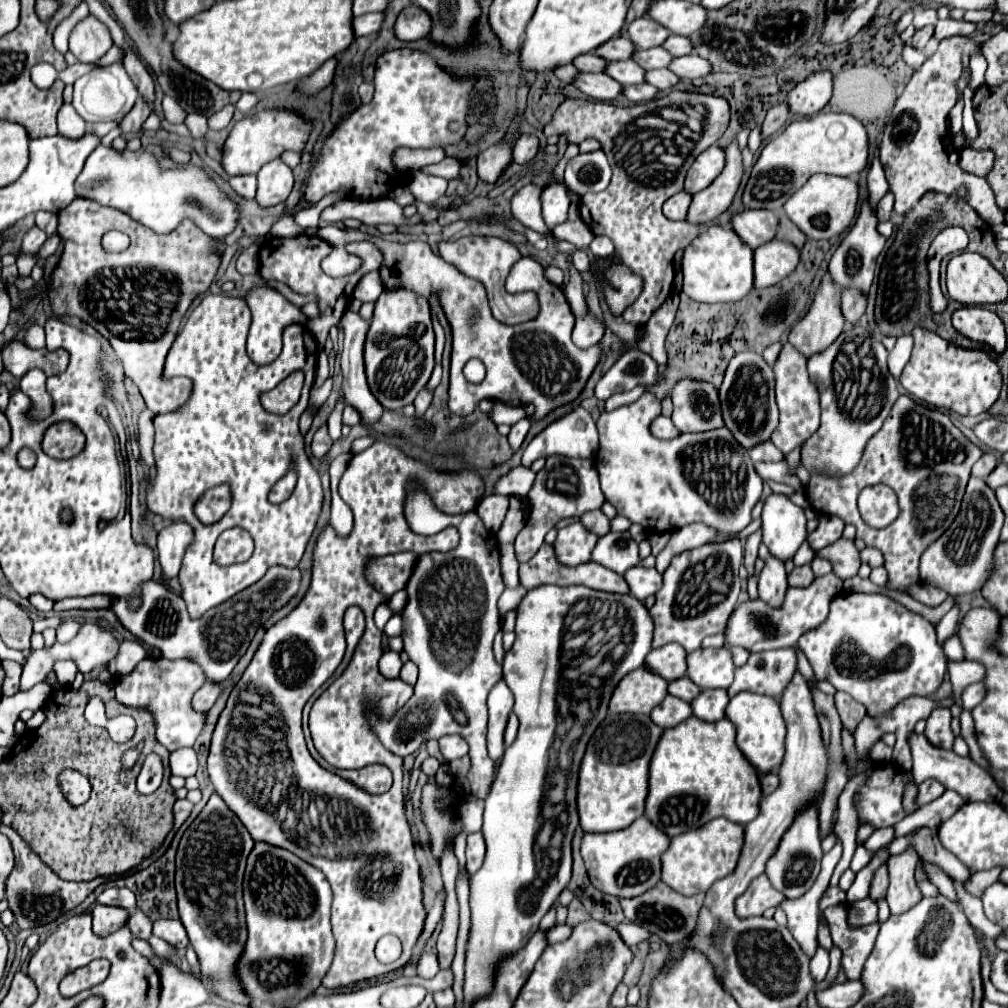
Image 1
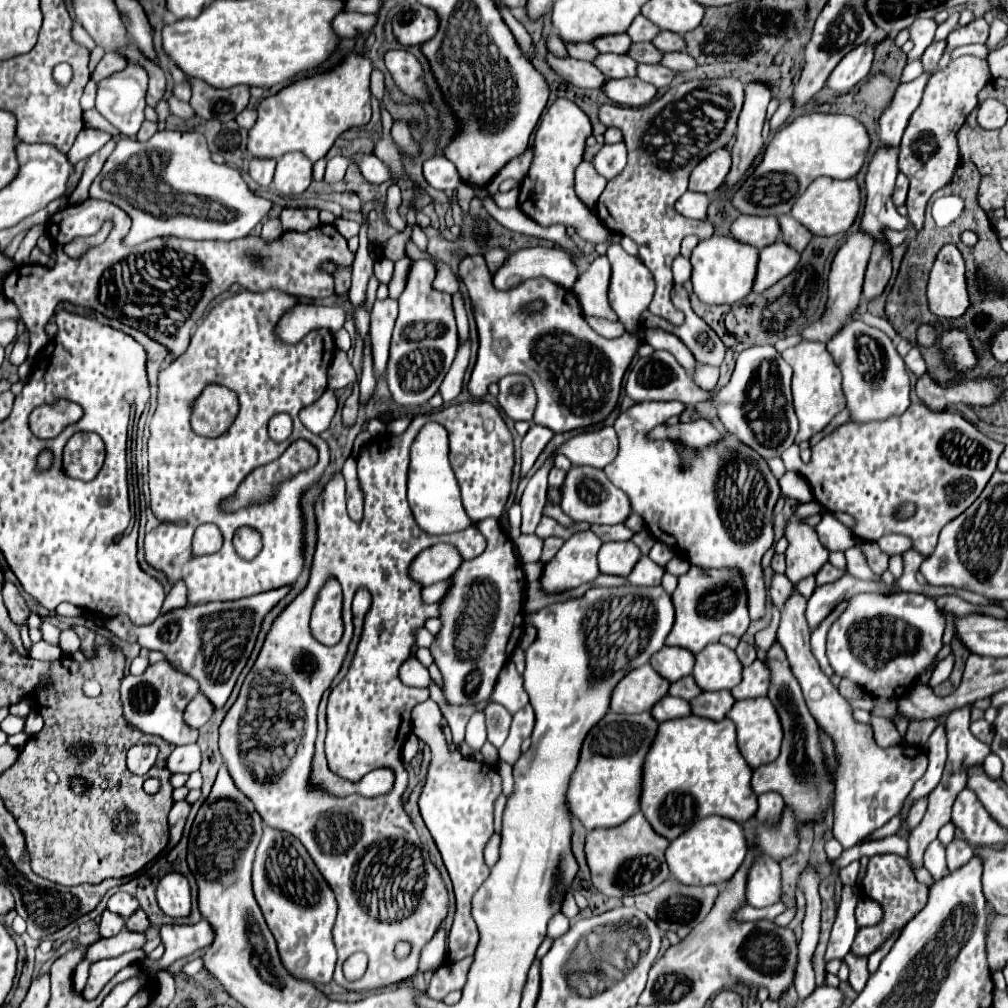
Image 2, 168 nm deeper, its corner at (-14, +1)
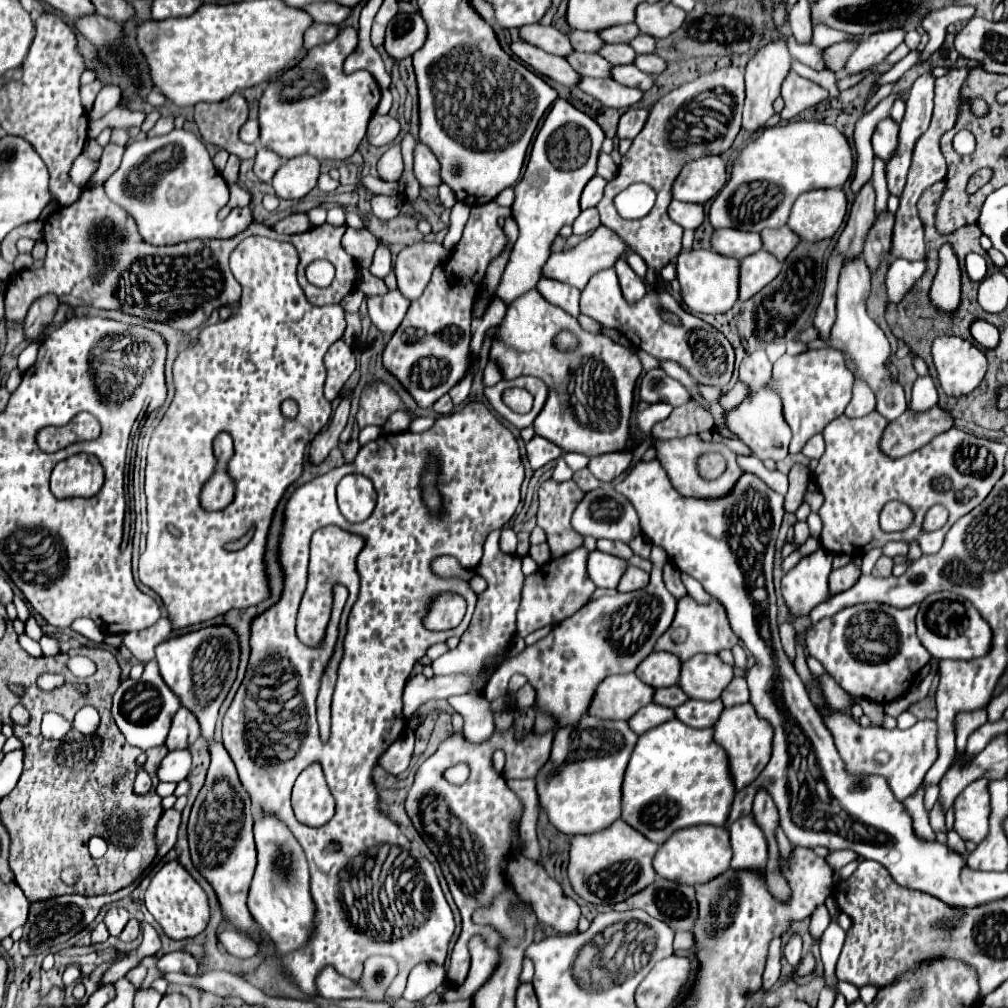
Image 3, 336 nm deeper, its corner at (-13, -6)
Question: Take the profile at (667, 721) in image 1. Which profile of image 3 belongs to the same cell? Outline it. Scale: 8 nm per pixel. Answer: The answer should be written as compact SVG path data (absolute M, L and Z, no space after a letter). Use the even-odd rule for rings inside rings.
M651 703L651 705L645 705L645 709L639 709L639 711L629 719L629 727L631 727L635 733L643 735L643 733L647 733L649 729L659 727L659 725L663 725L663 721L671 721L671 719L675 719L675 711L673 711L673 709Z

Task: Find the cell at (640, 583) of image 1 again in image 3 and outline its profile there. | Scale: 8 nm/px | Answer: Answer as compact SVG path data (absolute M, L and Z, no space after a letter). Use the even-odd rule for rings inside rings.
M629 567L625 571L625 575L621 577L621 581L617 585L617 591L629 593L629 591L643 589L645 585L649 585L649 573L643 571L643 569L639 569L639 567Z

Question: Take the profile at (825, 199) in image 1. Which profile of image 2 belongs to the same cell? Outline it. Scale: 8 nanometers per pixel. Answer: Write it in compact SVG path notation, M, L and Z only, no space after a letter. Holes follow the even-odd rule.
M816 178L812 186L808 186L808 190L798 198L798 202L794 202L790 214L812 234L832 236L832 234L844 234L852 226L858 210L860 210L860 188L854 178L850 180Z

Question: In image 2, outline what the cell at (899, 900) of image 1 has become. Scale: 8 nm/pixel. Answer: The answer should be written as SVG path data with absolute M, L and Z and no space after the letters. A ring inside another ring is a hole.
M958 708L954 712L950 712L948 720L944 722L946 726L946 734L948 734L948 762L944 768L944 776L940 780L940 784L934 788L934 792L930 794L930 828L926 828L926 832L912 832L910 840L908 840L908 848L910 848L910 860L918 866L922 866L922 854L926 850L926 846L938 836L938 830L950 820L950 810L954 804L954 798L958 796L958 792L966 786L966 778L968 778L968 768L970 766L982 766L984 758L990 754L990 746L976 740L970 732L970 708Z

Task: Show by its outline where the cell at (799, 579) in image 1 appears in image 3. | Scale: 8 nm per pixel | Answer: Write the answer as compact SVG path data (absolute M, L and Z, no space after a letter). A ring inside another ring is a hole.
M849 563L847 567L831 571L829 589L831 589L831 593L841 593L841 591L849 589L857 579L859 579L859 569L853 563Z

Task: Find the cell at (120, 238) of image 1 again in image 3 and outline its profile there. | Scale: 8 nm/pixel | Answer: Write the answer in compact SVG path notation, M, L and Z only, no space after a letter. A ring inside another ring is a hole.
M173 129L161 137L131 141L125 147L119 169L105 181L103 187L107 197L135 219L141 239L151 245L175 245L191 239L231 239L249 229L249 225L255 221L253 211L243 207L233 207L225 219L219 219L219 211L229 203L229 185L213 167L205 143L183 129Z

